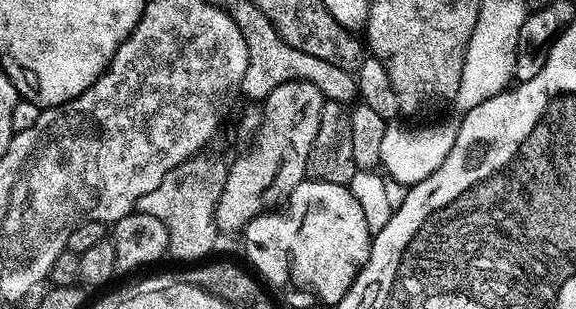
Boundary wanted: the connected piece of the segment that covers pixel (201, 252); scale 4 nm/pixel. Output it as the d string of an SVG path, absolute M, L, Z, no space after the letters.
M199 154L176 166L176 170L168 170L168 174L164 174L164 182L160 182L160 186L155 186L149 194L144 194L136 205L137 211L152 214L152 218L160 218L160 222L164 222L170 243L169 255L186 260L182 262L205 261L214 248L214 239L220 236L214 222L214 211L224 190L228 164L227 161L205 156Z

